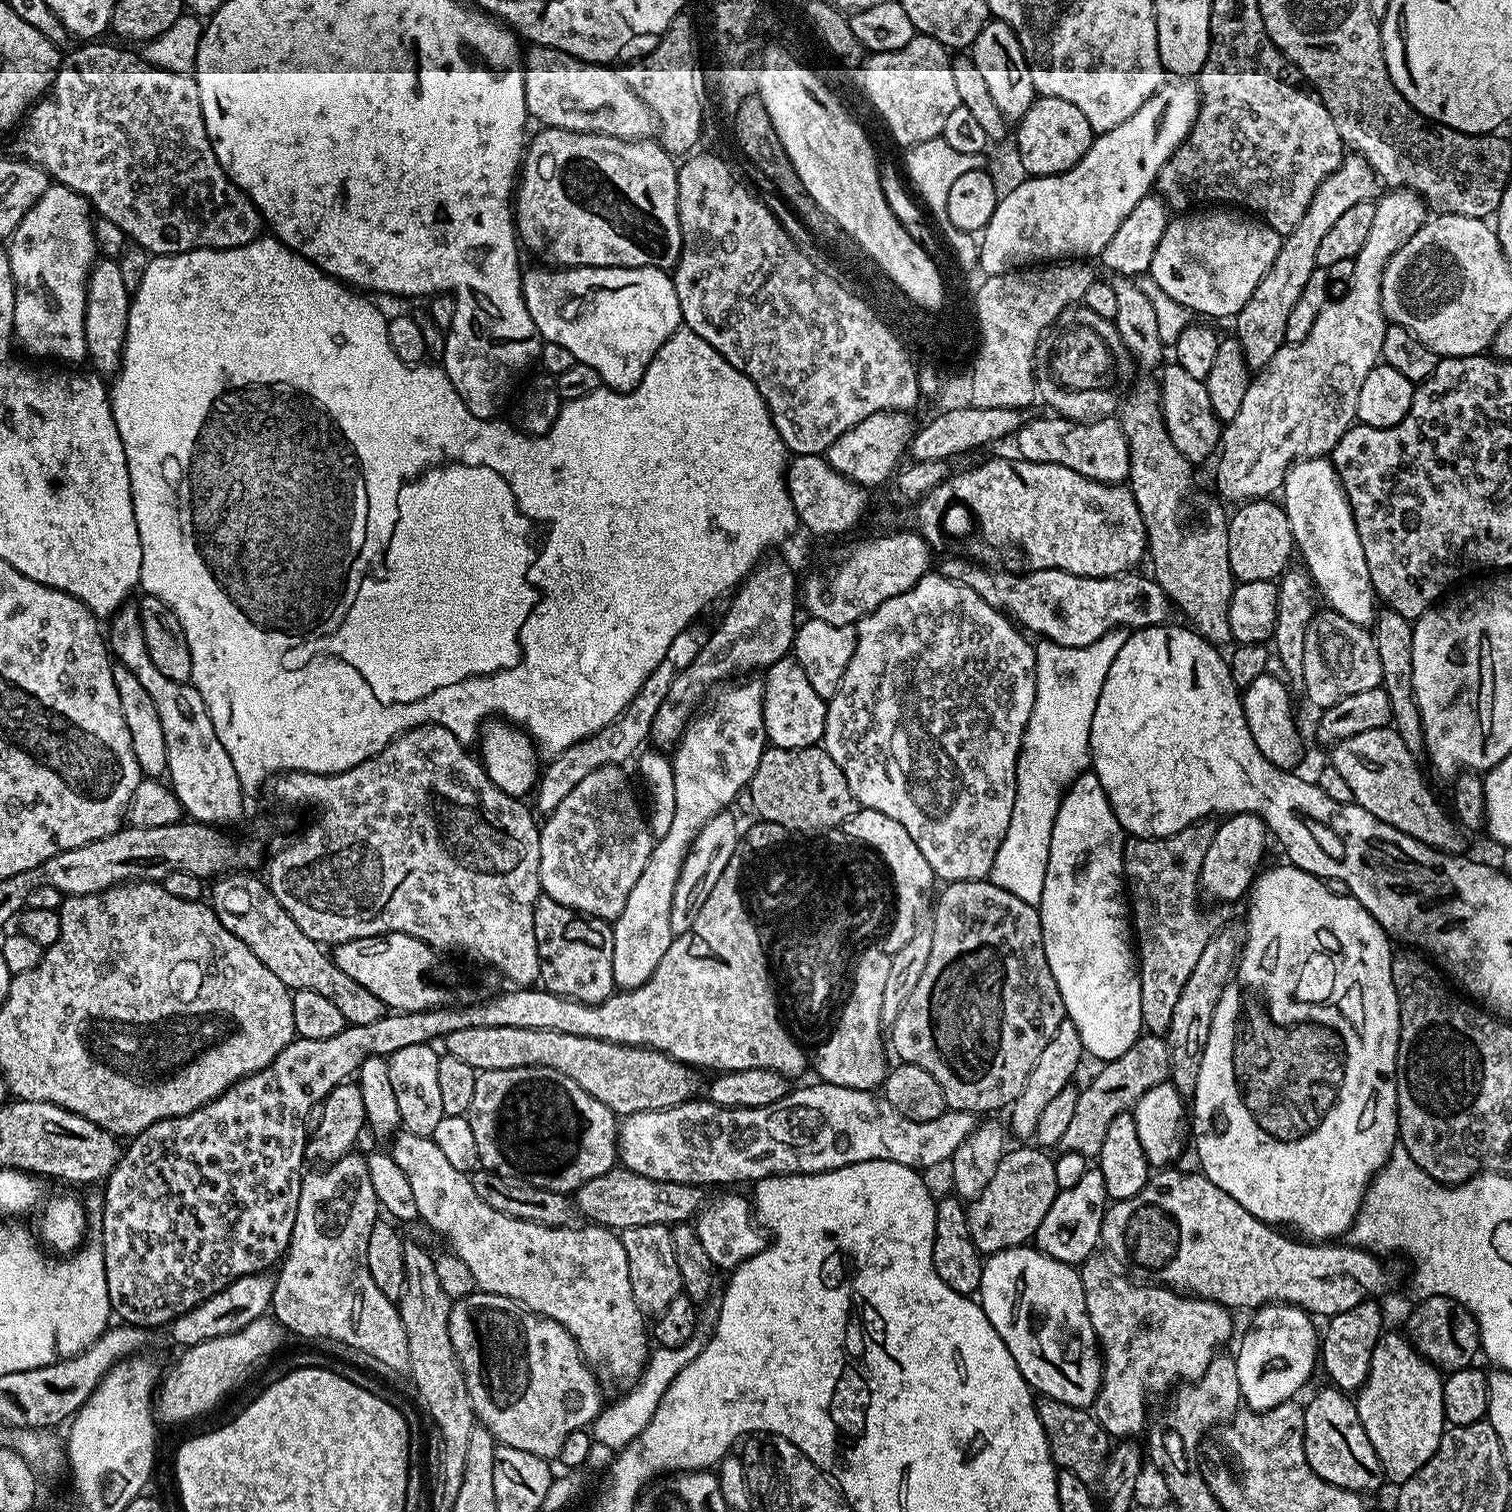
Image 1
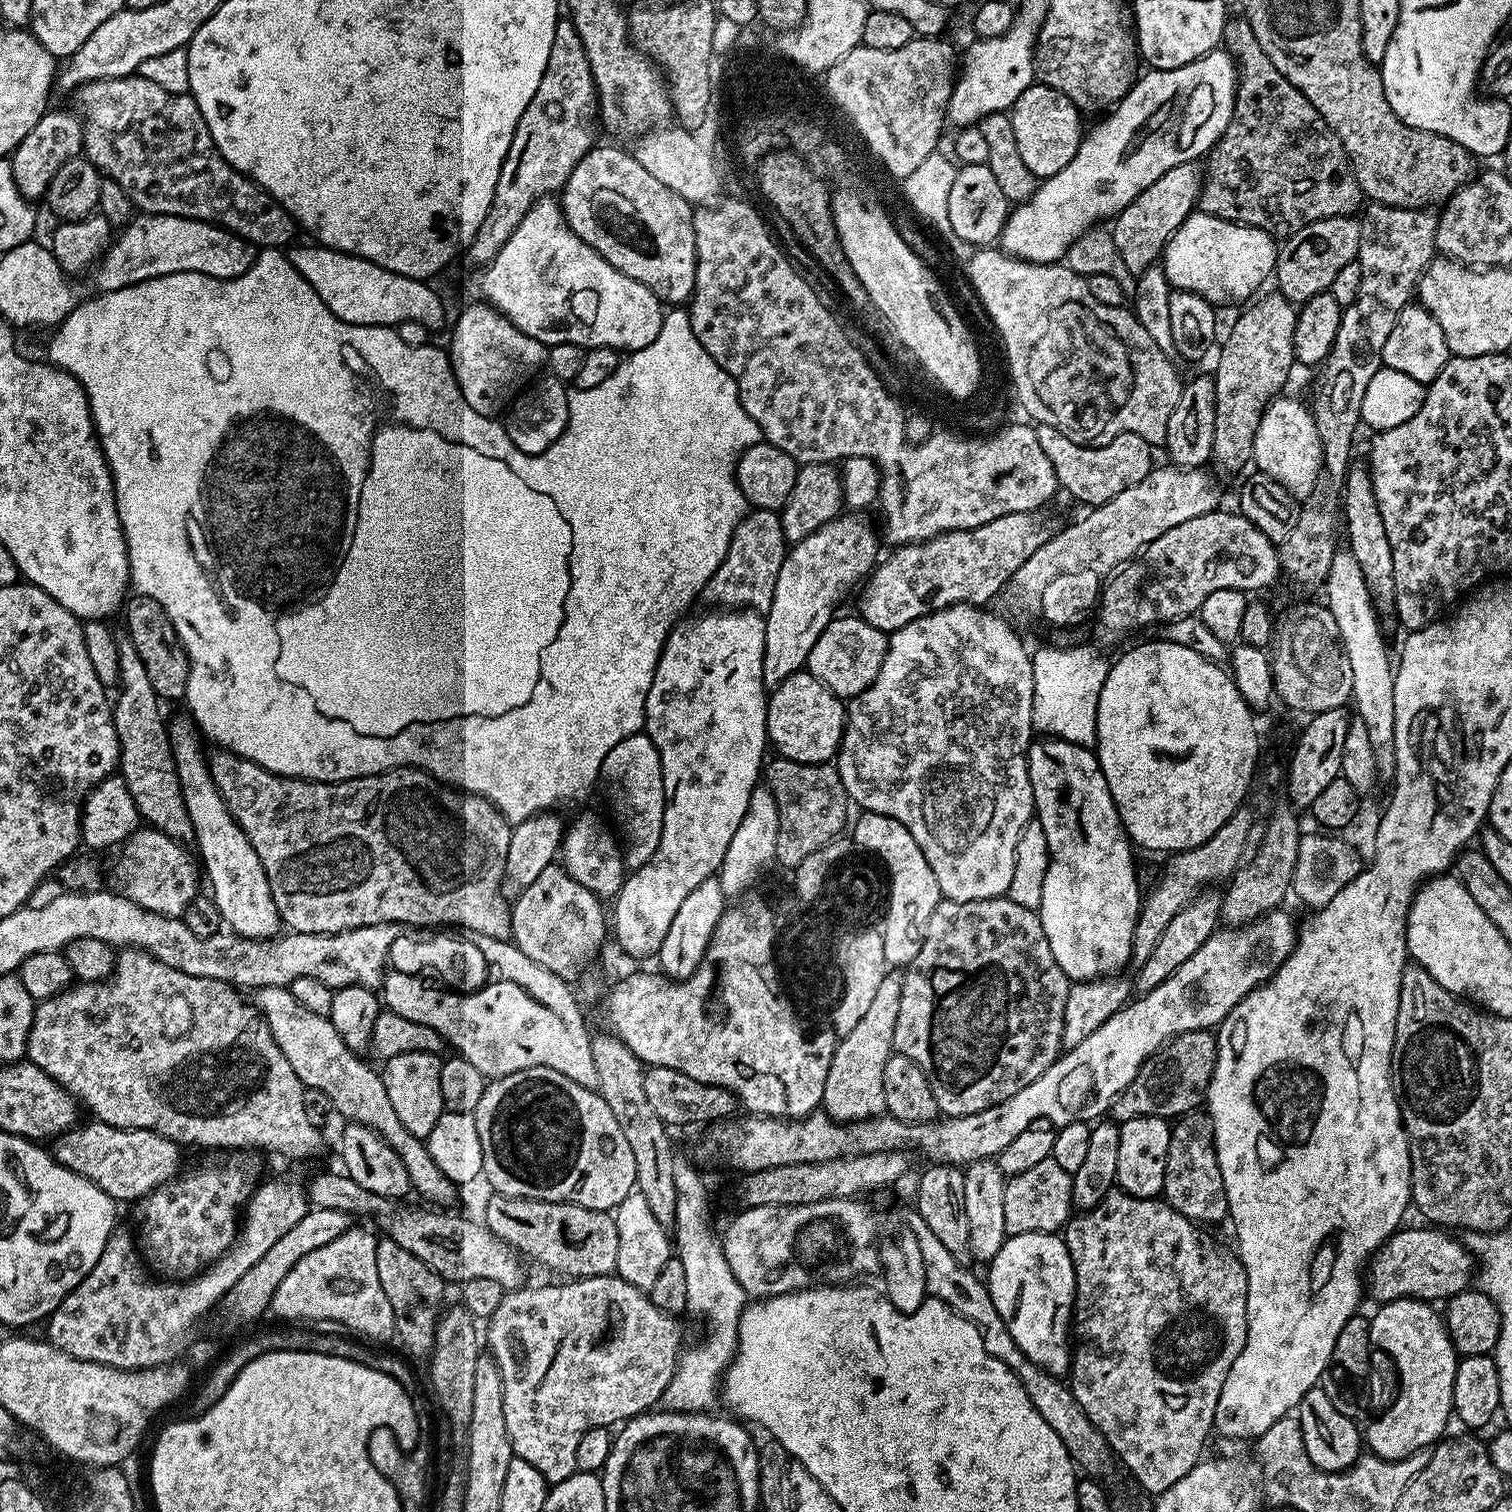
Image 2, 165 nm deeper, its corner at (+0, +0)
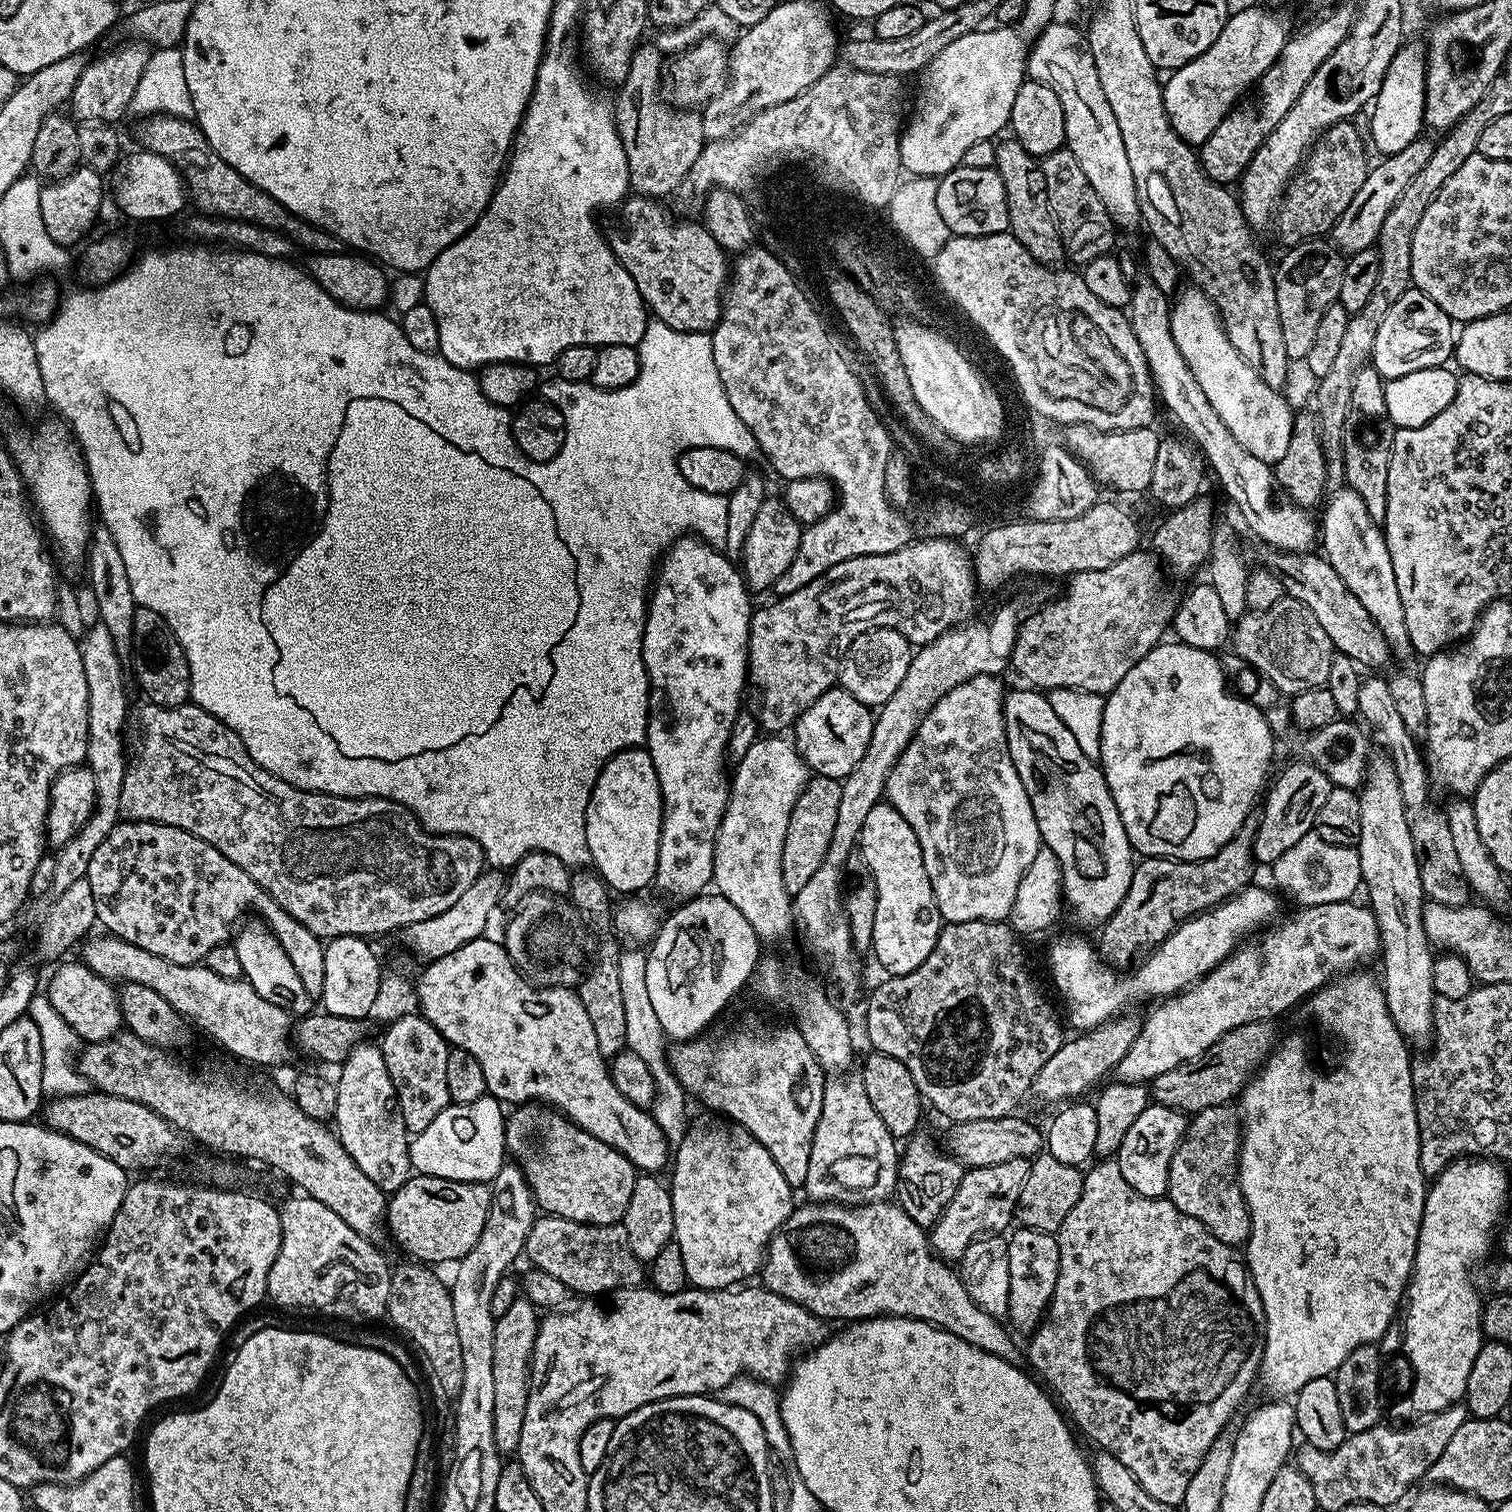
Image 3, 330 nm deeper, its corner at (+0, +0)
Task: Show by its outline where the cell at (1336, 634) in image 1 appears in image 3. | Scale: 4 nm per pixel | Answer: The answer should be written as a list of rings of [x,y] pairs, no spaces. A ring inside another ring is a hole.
[[[1291,598],[1279,600],[1265,612],[1248,610],[1234,624],[1230,644],[1234,652],[1255,668],[1263,679],[1269,680],[1284,693],[1295,694],[1311,688],[1323,688],[1330,678],[1330,662],[1334,655],[1332,639],[1326,634],[1326,630],[1322,630],[1318,618],[1314,618],[1312,611],[1297,600]]]

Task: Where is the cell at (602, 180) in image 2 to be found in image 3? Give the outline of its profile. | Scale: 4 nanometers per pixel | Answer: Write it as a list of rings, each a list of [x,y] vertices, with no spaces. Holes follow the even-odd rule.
[[[639,194],[629,195],[623,201],[624,228],[628,232],[616,232],[610,236],[612,253],[634,278],[649,313],[655,319],[664,320],[666,326],[676,332],[711,333],[720,320],[720,309],[724,307],[724,294],[730,279],[729,257],[703,223],[675,224],[660,204],[663,203]]]

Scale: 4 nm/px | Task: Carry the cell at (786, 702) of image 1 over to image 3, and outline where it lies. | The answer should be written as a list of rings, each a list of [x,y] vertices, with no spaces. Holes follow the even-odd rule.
[[[834,686],[822,694],[801,714],[794,725],[794,743],[804,763],[817,776],[834,778],[843,782],[862,762],[862,754],[870,746],[872,737],[873,709],[867,708],[854,694],[839,686]]]

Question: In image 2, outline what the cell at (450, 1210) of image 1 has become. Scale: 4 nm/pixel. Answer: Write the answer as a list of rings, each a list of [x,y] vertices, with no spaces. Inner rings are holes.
[[[291,987],[255,989],[255,1007],[268,1024],[274,1042],[286,1056],[286,1062],[294,1069],[294,1074],[303,1082],[305,1088],[322,1090],[330,1102],[334,1102],[337,1113],[345,1121],[361,1124],[374,1130],[402,1158],[402,1166],[406,1166],[408,1183],[420,1196],[429,1200],[432,1206],[452,1206],[456,1200],[457,1185],[452,1183],[442,1170],[430,1158],[427,1143],[421,1137],[410,1134],[402,1122],[398,1122],[398,1114],[394,1114],[394,1106],[390,1103],[390,1094],[386,1094],[383,1075],[376,1072],[368,1064],[363,1064],[361,1057],[351,1052],[346,1042],[334,1030],[332,1021],[327,1016],[319,1016],[306,1010],[294,998]]]

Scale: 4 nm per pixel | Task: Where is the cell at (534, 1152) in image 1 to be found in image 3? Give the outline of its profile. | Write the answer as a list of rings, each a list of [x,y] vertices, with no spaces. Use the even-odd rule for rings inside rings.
[[[529,1102],[513,1107],[507,1113],[504,1122],[504,1147],[507,1155],[516,1163],[519,1168],[524,1171],[524,1177],[528,1183],[528,1188],[532,1192],[532,1198],[536,1201],[537,1209],[541,1213],[550,1216],[561,1216],[567,1220],[573,1220],[574,1222],[582,1222],[583,1224],[618,1224],[624,1219],[624,1211],[626,1206],[630,1202],[630,1194],[634,1194],[634,1182],[636,1181],[638,1170],[625,1158],[618,1150],[614,1150],[594,1136],[594,1134],[588,1134],[586,1130],[579,1128],[574,1121],[569,1120],[563,1112],[556,1111],[555,1108],[543,1103],[543,1102]]]

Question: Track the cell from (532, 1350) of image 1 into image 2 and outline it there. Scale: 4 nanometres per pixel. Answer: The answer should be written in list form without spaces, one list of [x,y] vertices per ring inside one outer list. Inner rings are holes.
[[[618,1275],[586,1276],[560,1283],[564,1284],[544,1284],[541,1288],[525,1286],[505,1291],[498,1310],[494,1310],[494,1314],[486,1322],[486,1348],[498,1366],[498,1374],[502,1374],[502,1406],[506,1406],[506,1432],[510,1434],[513,1453],[519,1459],[530,1462],[530,1466],[534,1466],[534,1470],[538,1470],[538,1474],[542,1474],[542,1478],[548,1481],[549,1485],[562,1482],[575,1474],[578,1442],[582,1442],[582,1434],[586,1434],[586,1430],[608,1428],[616,1423],[619,1425],[659,1405],[666,1386],[670,1386],[670,1380],[676,1373],[676,1363],[682,1355],[680,1343],[684,1340],[684,1332],[679,1324],[681,1321],[677,1317],[658,1310],[658,1306],[650,1302],[647,1292],[638,1290],[638,1286],[630,1286],[630,1282]]]

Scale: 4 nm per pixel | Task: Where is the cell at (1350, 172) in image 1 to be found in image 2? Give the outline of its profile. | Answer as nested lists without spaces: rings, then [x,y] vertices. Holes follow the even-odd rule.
[[[1272,290],[1269,296],[1261,295],[1253,308],[1248,308],[1232,324],[1228,337],[1219,345],[1220,357],[1216,360],[1216,405],[1214,406],[1214,446],[1211,463],[1216,464],[1220,472],[1240,472],[1252,464],[1254,434],[1260,425],[1265,408],[1285,391],[1284,383],[1288,380],[1296,364],[1294,354],[1294,326],[1296,325],[1297,305]]]

